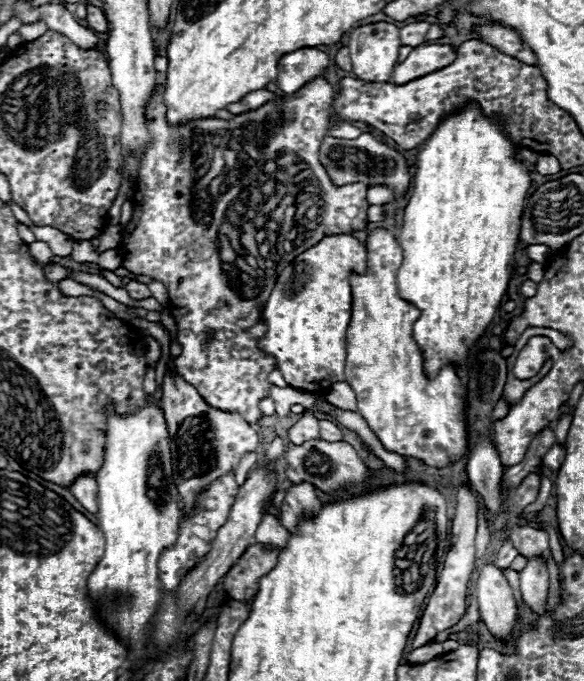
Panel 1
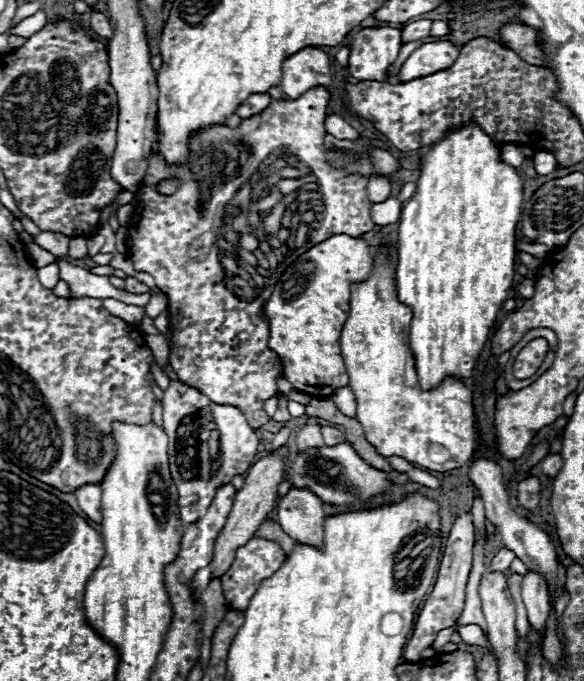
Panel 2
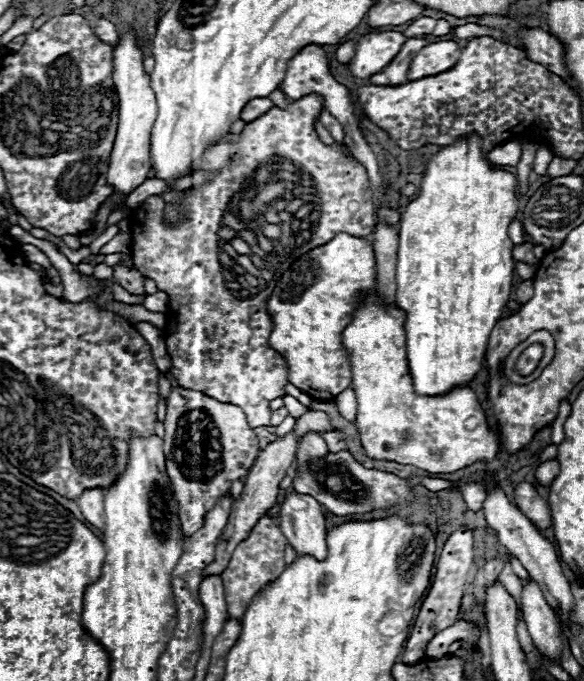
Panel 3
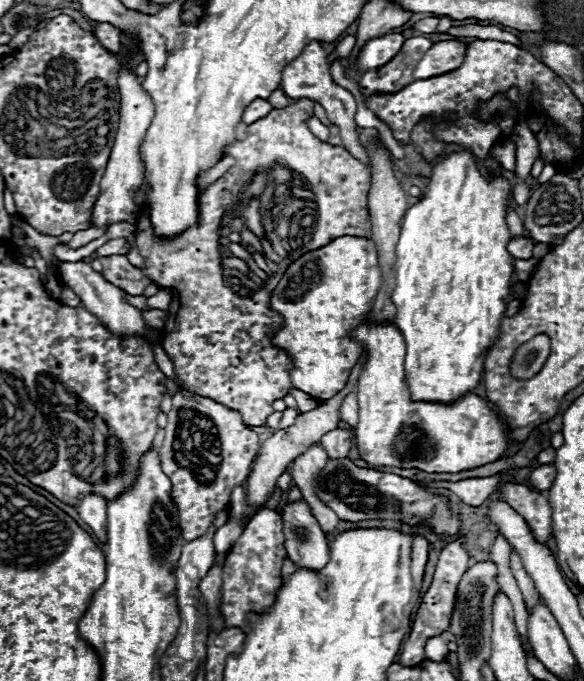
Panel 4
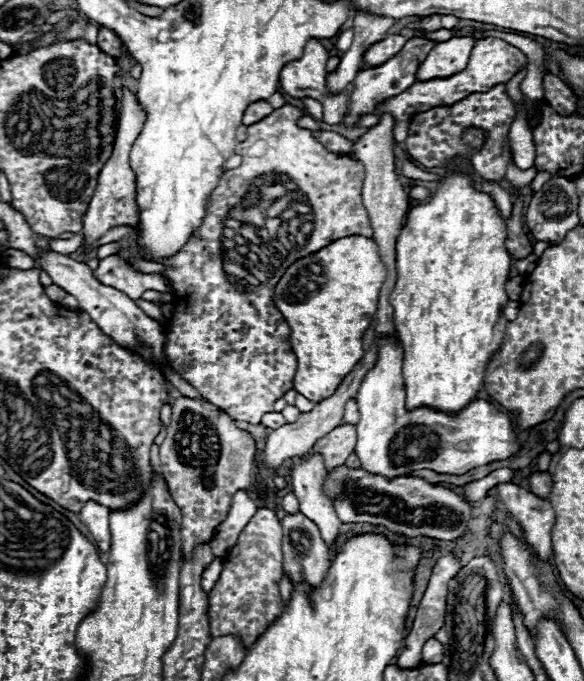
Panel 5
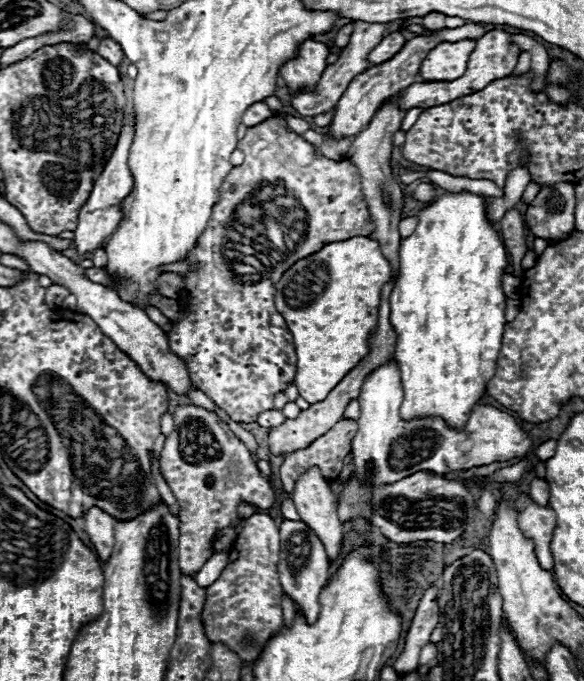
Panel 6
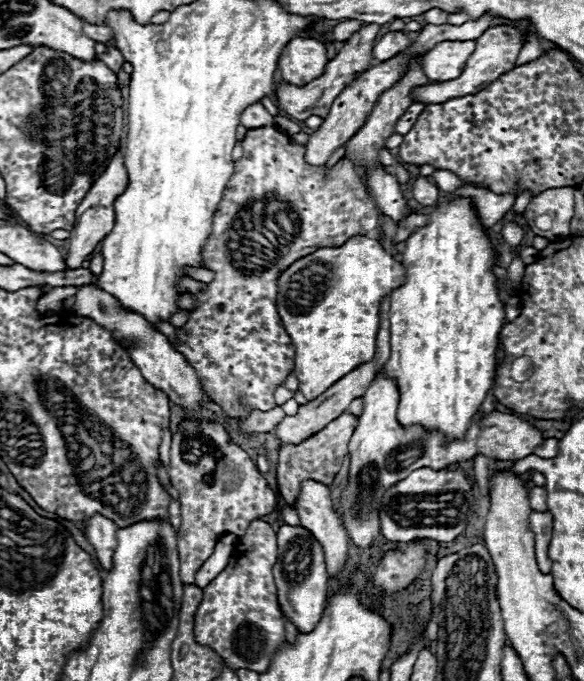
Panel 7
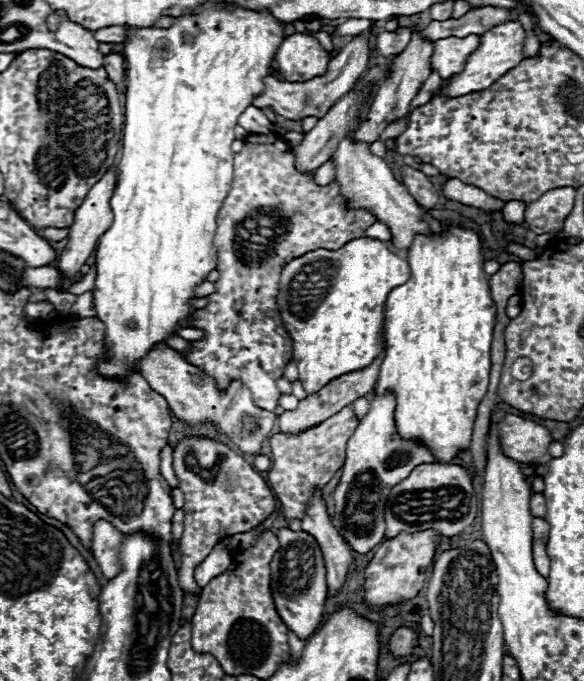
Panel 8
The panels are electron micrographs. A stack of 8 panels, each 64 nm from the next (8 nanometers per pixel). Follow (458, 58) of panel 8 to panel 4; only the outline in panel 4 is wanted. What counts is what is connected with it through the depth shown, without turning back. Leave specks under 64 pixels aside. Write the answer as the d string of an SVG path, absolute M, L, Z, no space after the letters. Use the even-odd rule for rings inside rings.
M442 40L432 44L414 68L414 80L440 76L462 66L468 44L460 40Z

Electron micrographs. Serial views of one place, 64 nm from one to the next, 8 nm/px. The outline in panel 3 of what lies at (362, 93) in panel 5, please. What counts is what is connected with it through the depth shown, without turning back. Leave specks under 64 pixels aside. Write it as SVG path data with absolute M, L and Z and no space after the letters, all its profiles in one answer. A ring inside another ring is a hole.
M410 38L406 40L406 44L400 48L398 56L376 76L372 76L368 82L370 84L378 84L378 86L398 86L406 82L406 70L410 60L416 56L416 52L420 48L424 48L428 42L420 40L420 38Z

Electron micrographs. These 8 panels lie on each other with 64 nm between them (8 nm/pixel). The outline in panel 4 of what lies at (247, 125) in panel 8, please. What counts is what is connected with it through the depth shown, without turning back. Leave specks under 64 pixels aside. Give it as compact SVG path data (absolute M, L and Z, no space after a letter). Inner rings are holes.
M254 100L246 106L246 110L242 114L242 122L252 124L254 120L260 120L262 116L266 116L270 110L272 110L272 106L270 106L268 100Z

